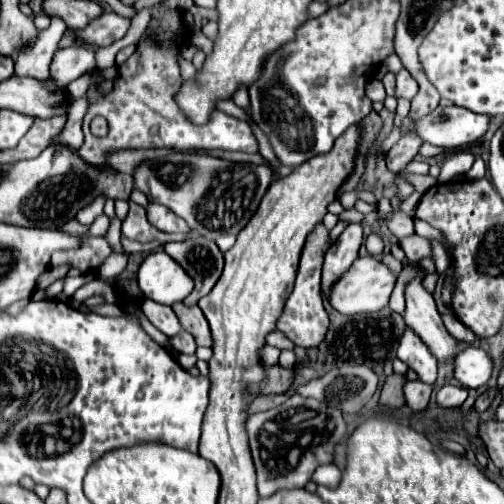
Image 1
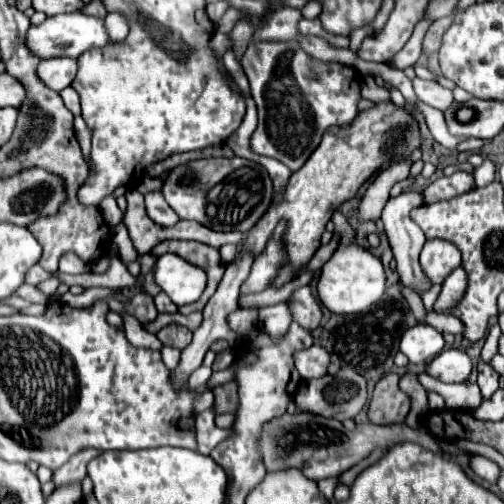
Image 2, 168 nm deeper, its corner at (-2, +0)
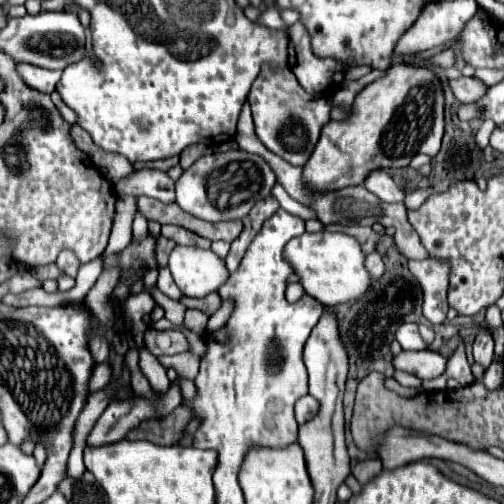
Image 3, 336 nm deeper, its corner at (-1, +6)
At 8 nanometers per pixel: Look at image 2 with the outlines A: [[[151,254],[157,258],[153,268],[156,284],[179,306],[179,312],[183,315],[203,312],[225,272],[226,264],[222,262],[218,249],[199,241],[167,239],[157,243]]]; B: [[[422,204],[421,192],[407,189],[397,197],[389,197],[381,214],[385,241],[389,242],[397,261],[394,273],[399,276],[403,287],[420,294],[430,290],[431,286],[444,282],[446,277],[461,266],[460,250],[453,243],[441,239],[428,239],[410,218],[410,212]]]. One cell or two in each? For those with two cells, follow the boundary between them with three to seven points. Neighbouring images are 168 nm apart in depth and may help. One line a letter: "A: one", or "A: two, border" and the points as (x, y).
A: two, border (157, 258), (166, 252), (174, 252), (206, 271), (206, 283), (200, 296), (179, 306)
B: two, border (427, 238), (420, 249), (418, 262), (422, 274), (431, 285)

